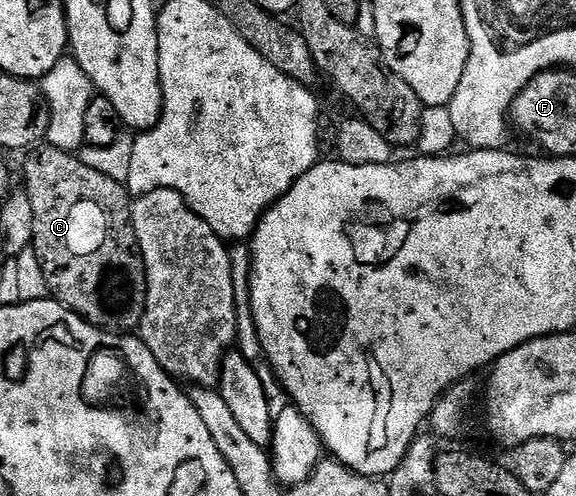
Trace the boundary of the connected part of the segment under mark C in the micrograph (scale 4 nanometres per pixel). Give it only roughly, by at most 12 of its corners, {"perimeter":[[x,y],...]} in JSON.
{"perimeter":[[25,157],[50,296],[136,332],[149,290],[125,184]]}

